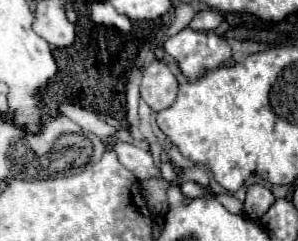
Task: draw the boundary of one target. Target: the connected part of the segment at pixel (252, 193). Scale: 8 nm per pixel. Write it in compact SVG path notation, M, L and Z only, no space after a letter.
M250 184L246 190L244 210L250 216L262 216L270 208L270 190L264 184Z

